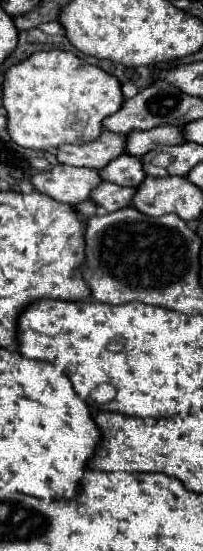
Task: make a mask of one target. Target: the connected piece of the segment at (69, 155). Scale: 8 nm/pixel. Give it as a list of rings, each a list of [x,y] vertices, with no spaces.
[[[104,132],[94,142],[84,142],[82,146],[74,146],[74,144],[58,146],[56,158],[60,164],[100,170],[110,160],[124,154],[124,140],[126,138],[122,134]]]

